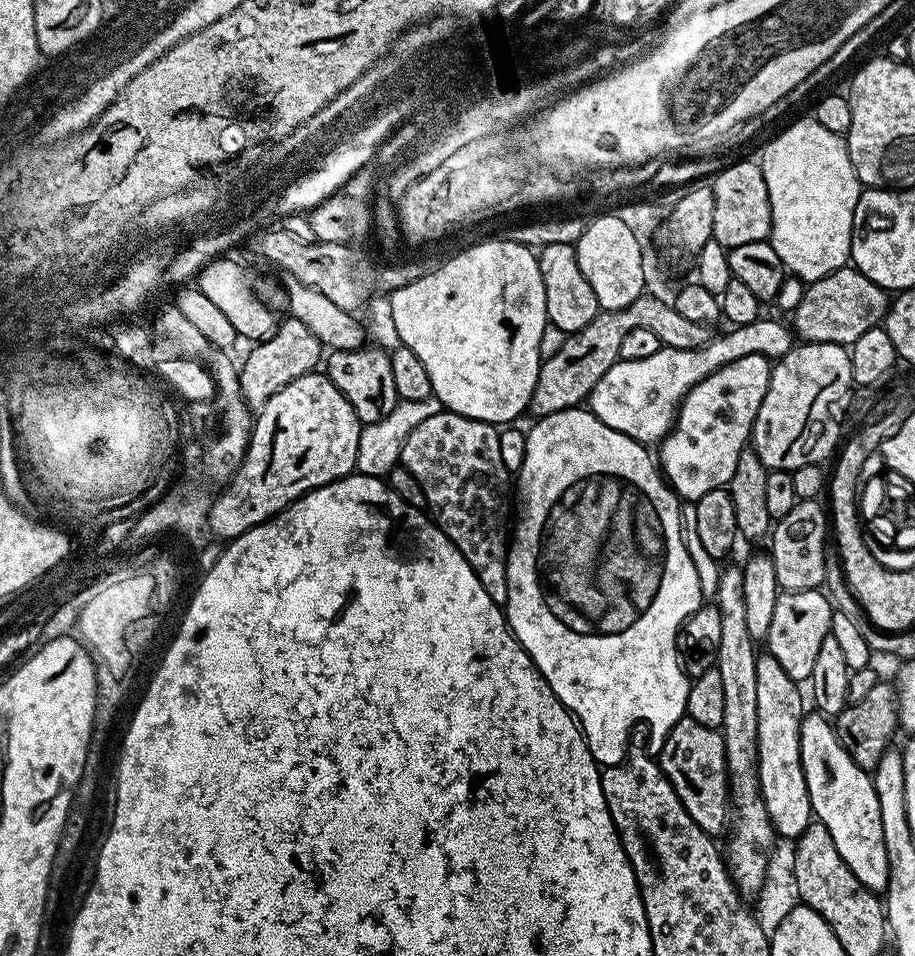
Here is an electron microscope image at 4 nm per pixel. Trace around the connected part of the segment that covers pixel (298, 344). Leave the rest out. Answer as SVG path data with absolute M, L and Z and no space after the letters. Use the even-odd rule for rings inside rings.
M295 318L281 319L278 327L271 336L259 341L256 348L244 364L239 365L240 393L244 395L244 403L252 410L263 408L264 403L274 394L278 394L290 382L302 378L306 373L317 367L316 363L322 360L322 345L318 337Z

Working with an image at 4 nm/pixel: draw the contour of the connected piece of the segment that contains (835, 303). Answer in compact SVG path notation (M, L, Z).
M854 266L834 270L826 278L811 281L803 289L795 312L791 313L790 324L801 341L810 344L843 344L850 346L866 330L877 327L888 313L890 296L885 289L878 287L866 274Z

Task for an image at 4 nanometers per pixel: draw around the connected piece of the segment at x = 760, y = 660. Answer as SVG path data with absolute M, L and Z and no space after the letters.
M767 654L757 655L756 665L758 666L758 778L760 779L760 793L764 798L764 805L770 814L770 822L772 829L776 832L777 837L788 839L788 842L795 841L796 837L801 836L808 825L813 823L814 817L812 807L810 806L810 790L806 790L806 774L802 770L802 758L800 757L800 723L805 718L806 709L804 709L804 700L806 704L806 696L800 693L801 685L794 678L790 678L790 674L786 674L786 670L782 670L782 662L778 662L778 658Z

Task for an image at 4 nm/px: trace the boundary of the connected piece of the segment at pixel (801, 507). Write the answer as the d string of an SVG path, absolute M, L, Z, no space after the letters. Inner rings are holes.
M797 499L794 510L786 514L786 518L775 521L770 532L772 549L770 555L774 562L774 574L778 578L781 589L786 592L797 592L807 588L819 589L824 575L828 572L828 556L824 547L830 544L830 516L820 505L819 499Z

